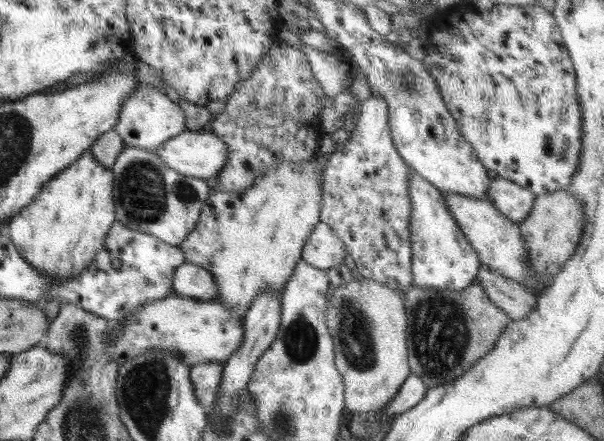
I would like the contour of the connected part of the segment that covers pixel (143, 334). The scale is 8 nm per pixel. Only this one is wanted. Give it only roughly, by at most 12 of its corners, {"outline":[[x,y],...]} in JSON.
{"outline":[[176,294],[121,320],[118,366],[162,348],[190,366],[228,361],[244,320]]}

